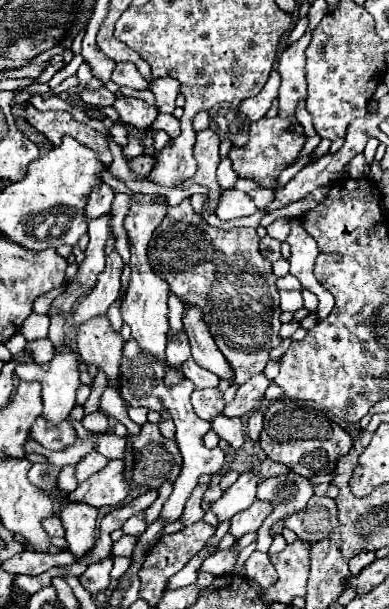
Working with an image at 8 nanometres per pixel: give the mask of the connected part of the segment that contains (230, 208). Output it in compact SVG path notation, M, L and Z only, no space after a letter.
M225 190L223 200L217 206L215 214L219 216L219 220L237 220L243 216L251 216L255 210L257 210L257 206L247 192Z

